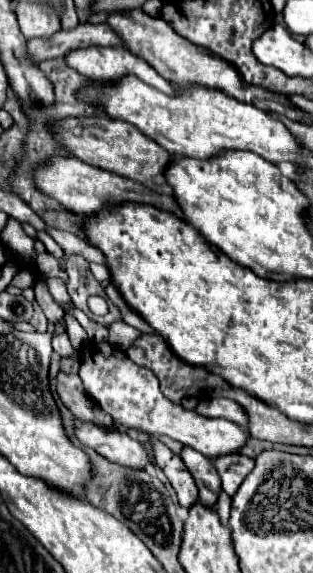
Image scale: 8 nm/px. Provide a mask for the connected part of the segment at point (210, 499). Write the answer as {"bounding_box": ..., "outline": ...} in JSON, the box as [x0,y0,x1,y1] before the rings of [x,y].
{"bounding_box":[180,447,222,507],"outline":[[[190,447],[182,449],[180,457],[186,463],[192,477],[196,479],[196,485],[200,489],[200,503],[204,507],[216,507],[220,491],[222,491],[222,483],[218,479],[218,473],[216,473],[212,461]]]}

